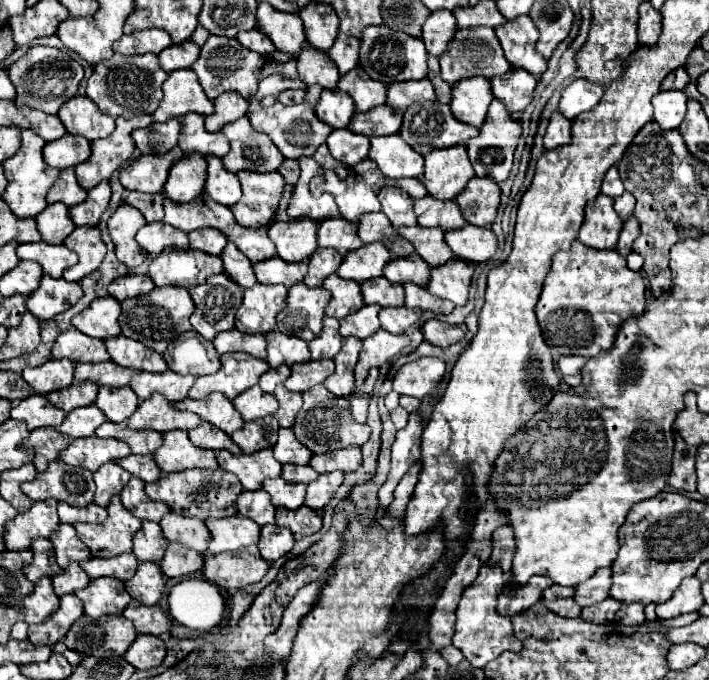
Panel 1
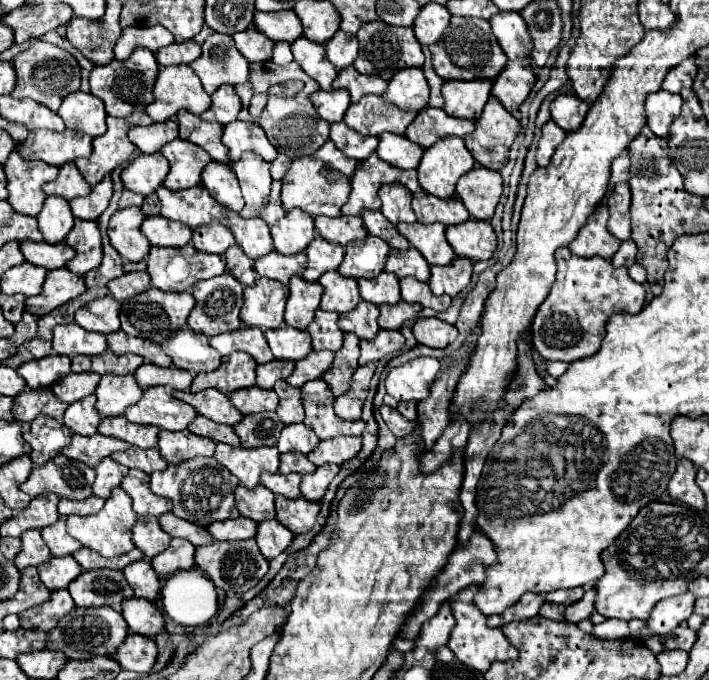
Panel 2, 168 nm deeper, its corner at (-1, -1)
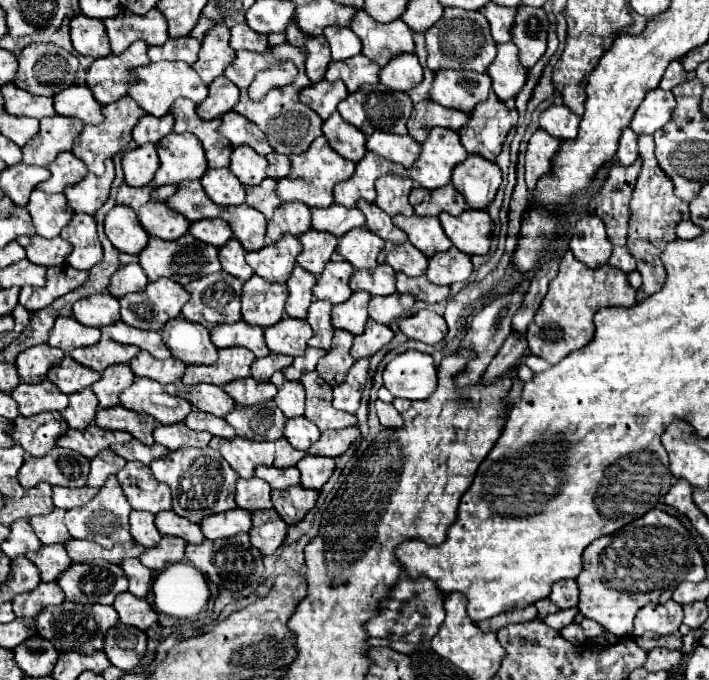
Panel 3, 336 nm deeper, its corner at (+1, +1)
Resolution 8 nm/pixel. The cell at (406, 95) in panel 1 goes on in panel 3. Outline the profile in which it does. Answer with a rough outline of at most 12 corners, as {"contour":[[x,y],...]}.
{"contour":[[396,55],[380,69],[380,83],[408,91],[422,81],[416,55]]}

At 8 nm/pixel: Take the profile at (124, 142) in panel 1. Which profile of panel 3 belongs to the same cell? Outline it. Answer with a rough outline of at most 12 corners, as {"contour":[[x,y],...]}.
{"contour":[[130,95],[104,105],[72,153],[94,175],[132,141],[146,113]]}

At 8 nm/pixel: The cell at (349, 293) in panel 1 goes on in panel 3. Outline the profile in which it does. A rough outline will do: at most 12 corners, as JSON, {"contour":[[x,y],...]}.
{"contour":[[326,263],[312,289],[316,299],[340,305],[350,299],[354,267]]}

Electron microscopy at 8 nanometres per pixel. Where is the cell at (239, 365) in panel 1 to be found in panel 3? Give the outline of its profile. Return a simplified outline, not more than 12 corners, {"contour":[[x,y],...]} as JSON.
{"contour":[[242,347],[220,349],[212,365],[188,365],[184,385],[224,387],[250,377],[254,355]]}

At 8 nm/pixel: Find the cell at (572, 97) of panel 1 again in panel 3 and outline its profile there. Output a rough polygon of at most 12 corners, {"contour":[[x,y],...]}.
{"contour":[[566,105],[540,115],[540,127],[558,139],[578,135],[580,117]]}

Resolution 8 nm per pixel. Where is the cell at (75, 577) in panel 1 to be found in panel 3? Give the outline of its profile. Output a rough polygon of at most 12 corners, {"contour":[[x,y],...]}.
{"contour":[[42,545],[26,557],[42,581],[56,581],[72,565],[64,545]]}

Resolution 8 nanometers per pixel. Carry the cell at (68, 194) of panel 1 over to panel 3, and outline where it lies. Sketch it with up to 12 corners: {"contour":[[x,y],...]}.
{"contour":[[60,153],[38,185],[44,193],[64,193],[88,173],[72,153]]}

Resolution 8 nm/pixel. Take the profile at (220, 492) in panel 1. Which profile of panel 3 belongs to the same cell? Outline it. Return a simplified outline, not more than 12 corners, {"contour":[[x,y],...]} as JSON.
{"contour":[[212,447],[150,463],[194,523],[236,507],[238,475]]}

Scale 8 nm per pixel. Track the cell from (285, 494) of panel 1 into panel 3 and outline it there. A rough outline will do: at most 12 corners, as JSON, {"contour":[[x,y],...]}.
{"contour":[[258,465],[256,477],[272,489],[300,483],[296,467],[276,469]]}

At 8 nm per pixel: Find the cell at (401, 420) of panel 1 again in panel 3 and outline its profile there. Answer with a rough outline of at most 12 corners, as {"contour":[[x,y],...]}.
{"contour":[[376,401],[384,427],[402,427],[402,415],[392,403]]}

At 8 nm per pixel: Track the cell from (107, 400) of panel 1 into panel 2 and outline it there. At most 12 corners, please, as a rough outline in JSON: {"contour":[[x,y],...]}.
{"contour":[[104,375],[96,389],[102,417],[124,415],[142,397],[134,375]]}

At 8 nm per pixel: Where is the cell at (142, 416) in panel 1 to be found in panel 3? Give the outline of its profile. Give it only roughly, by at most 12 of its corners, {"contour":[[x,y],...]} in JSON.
{"contour":[[136,379],[120,405],[162,425],[192,411],[186,399],[152,379]]}

